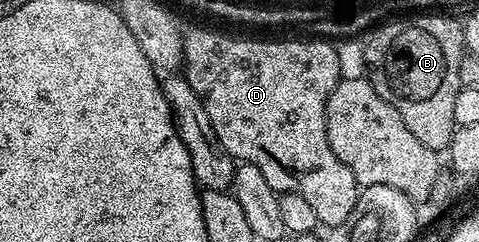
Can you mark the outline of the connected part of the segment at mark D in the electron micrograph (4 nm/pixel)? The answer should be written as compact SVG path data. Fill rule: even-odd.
M194 28L191 32L185 33L182 41L182 68L188 86L192 86L192 90L196 90L196 94L200 98L200 102L204 102L204 110L208 114L208 122L212 122L212 130L214 131L214 139L222 145L222 149L233 156L235 161L248 162L256 169L264 174L265 181L271 186L272 190L277 194L291 192L292 194L300 194L300 198L305 198L312 206L312 210L316 210L316 218L319 225L333 226L335 224L343 224L344 221L352 214L352 210L358 201L360 185L357 178L352 174L352 170L348 170L348 166L344 166L344 162L340 162L340 158L336 158L336 154L332 154L332 146L328 146L328 130L326 129L326 103L332 94L332 90L342 79L340 74L340 62L336 58L336 50L334 44L329 39L317 38L318 40L241 40L238 36L225 36L222 32L209 32L206 28Z

